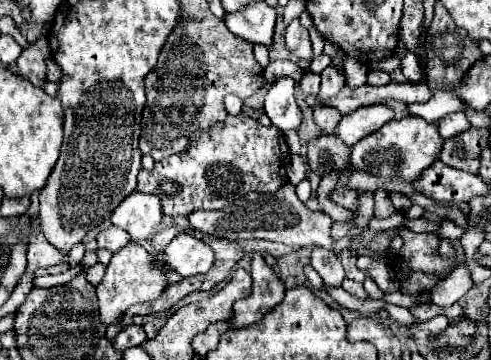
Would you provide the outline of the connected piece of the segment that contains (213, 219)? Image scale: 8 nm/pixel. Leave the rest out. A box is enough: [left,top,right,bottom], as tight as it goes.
[188,184,336,250]

